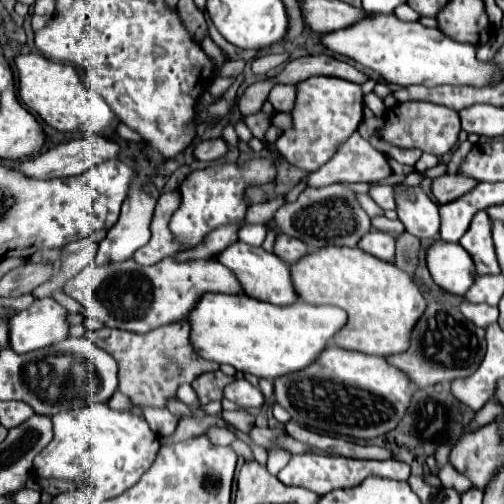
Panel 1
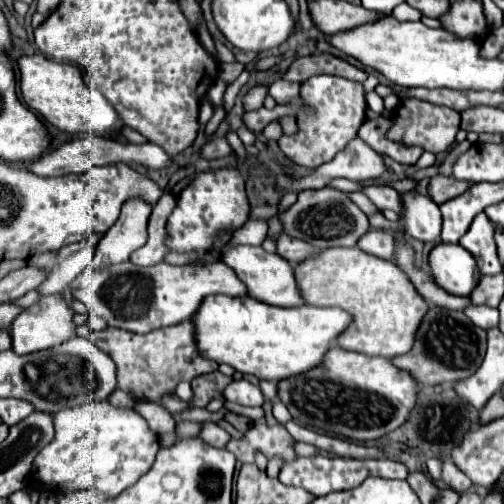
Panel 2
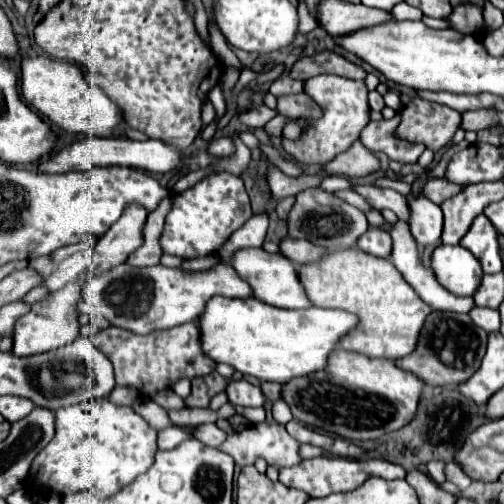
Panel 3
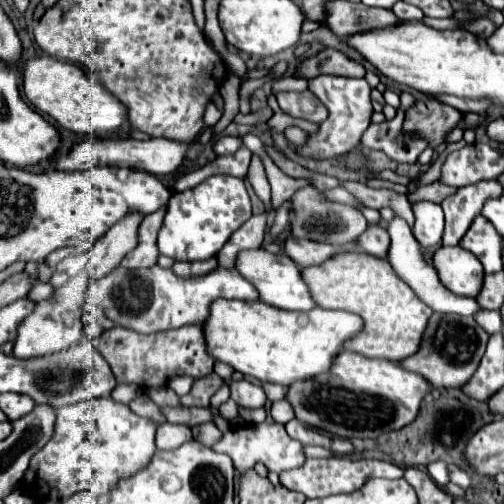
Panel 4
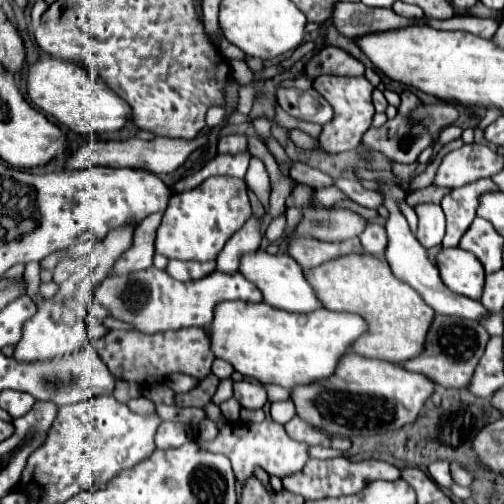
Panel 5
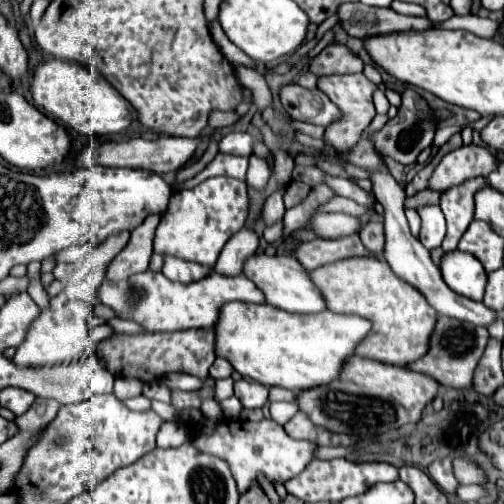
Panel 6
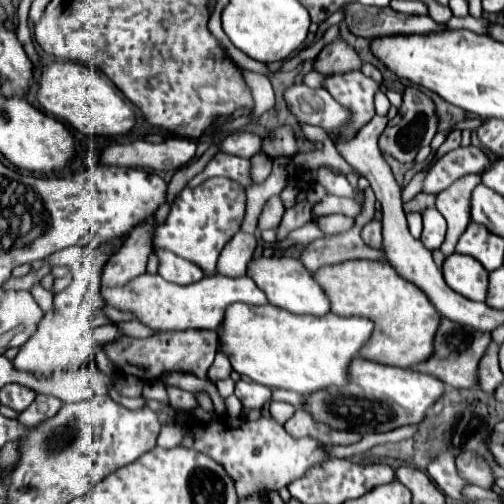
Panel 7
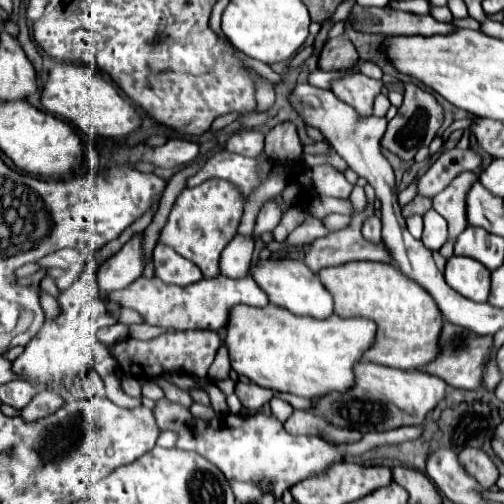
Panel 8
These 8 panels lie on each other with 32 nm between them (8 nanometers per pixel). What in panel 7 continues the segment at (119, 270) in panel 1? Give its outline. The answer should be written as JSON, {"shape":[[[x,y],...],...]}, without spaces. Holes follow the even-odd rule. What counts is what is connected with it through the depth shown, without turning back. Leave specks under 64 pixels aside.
{"shape":[[[142,274],[128,282],[122,288],[104,288],[102,298],[106,304],[112,304],[120,310],[130,310],[136,318],[154,328],[154,330],[190,330],[190,328],[206,328],[218,330],[224,322],[224,312],[234,302],[244,302],[252,306],[268,304],[266,294],[256,286],[250,276],[242,278],[228,278],[222,274],[204,276],[200,282],[180,286],[162,280],[158,274]]]}

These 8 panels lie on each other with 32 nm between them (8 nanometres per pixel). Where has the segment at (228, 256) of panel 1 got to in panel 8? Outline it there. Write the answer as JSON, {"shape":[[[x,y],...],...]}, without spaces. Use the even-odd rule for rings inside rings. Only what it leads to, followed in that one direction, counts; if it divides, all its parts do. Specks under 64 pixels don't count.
{"shape":[[[294,258],[264,260],[264,262],[258,262],[250,274],[256,280],[256,284],[268,294],[272,304],[286,308],[292,314],[312,316],[312,318],[320,318],[320,320],[334,314],[332,294],[324,288],[320,278],[316,278],[316,274],[302,260],[294,260]]]}

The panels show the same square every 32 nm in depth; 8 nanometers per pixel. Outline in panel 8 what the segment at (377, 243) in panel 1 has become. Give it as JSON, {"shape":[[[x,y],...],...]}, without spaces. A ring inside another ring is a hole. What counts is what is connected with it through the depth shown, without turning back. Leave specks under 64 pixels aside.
{"shape":[[[370,216],[370,218],[366,218],[364,224],[362,224],[362,234],[364,234],[364,238],[368,238],[368,240],[372,240],[372,242],[380,242],[380,240],[382,240],[382,238],[380,238],[380,228],[382,228],[380,218],[378,218],[378,216]]]}

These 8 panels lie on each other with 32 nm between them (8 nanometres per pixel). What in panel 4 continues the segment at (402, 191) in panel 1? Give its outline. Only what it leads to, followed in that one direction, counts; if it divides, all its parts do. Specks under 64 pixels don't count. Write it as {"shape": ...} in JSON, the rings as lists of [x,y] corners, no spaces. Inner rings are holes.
{"shape":[[[416,202],[412,206],[416,214],[416,224],[414,224],[414,236],[416,240],[424,246],[440,246],[442,244],[442,234],[444,234],[444,212],[438,204],[432,202]]]}

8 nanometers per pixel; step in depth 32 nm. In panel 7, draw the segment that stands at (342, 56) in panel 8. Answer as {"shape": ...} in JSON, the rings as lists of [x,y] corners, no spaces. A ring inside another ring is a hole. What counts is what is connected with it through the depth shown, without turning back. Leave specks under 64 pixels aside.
{"shape":[[[338,38],[320,50],[314,62],[314,70],[322,74],[346,74],[352,70],[360,70],[360,64],[362,60],[356,50],[348,42]]]}

